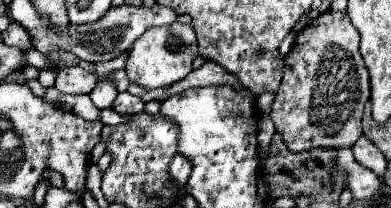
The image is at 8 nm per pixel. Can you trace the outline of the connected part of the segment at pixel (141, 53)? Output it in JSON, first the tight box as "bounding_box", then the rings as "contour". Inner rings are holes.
{"bounding_box":[126,22,198,90],"contour":[[[174,22],[172,26],[150,28],[132,44],[126,62],[126,74],[130,82],[136,82],[146,90],[172,86],[174,82],[186,78],[192,72],[192,62],[196,56],[198,56],[198,44],[192,26]]]}

